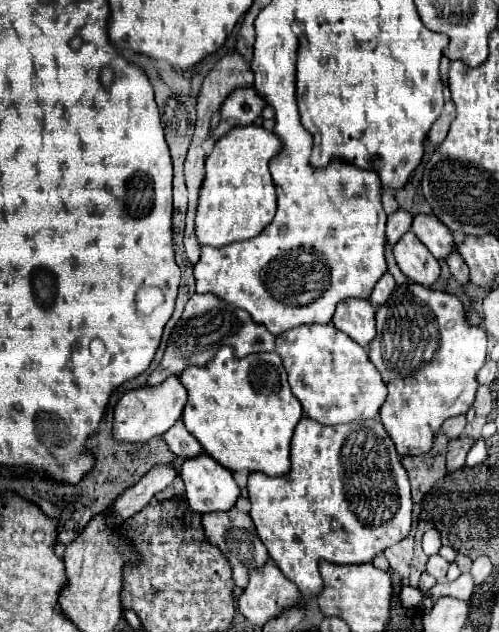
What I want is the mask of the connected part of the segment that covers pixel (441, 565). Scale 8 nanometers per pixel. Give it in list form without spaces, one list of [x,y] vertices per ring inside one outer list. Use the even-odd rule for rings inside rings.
[[[441,555],[429,557],[429,561],[427,561],[427,573],[433,575],[437,581],[443,581],[445,579],[447,569],[449,569],[449,561],[447,559],[443,559]]]

